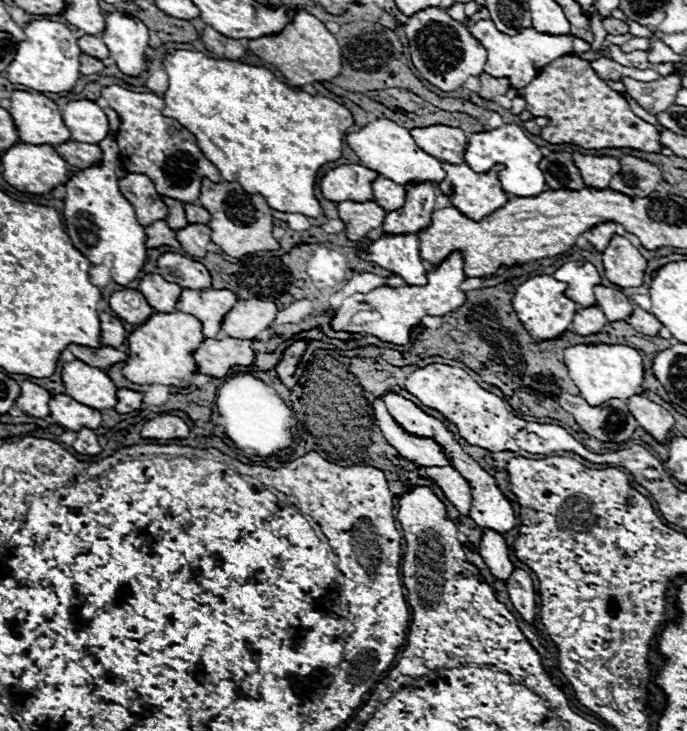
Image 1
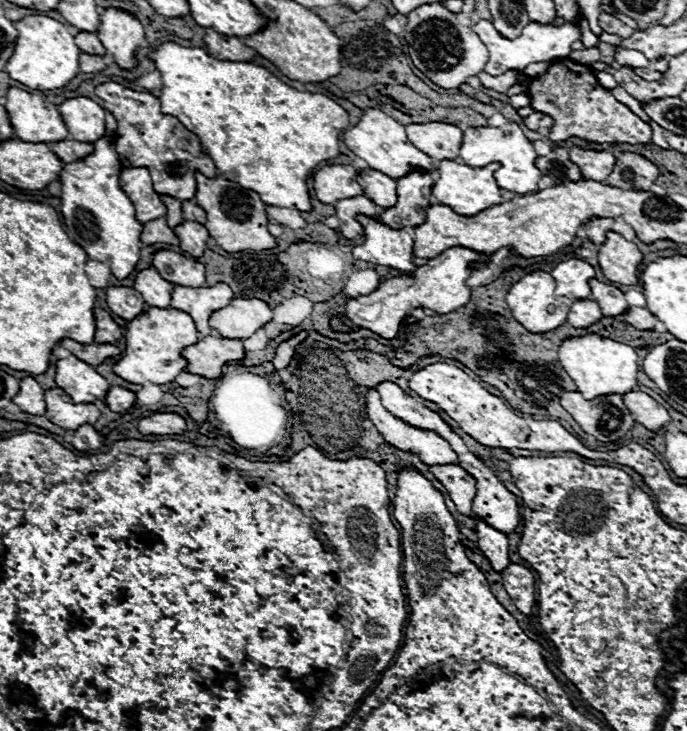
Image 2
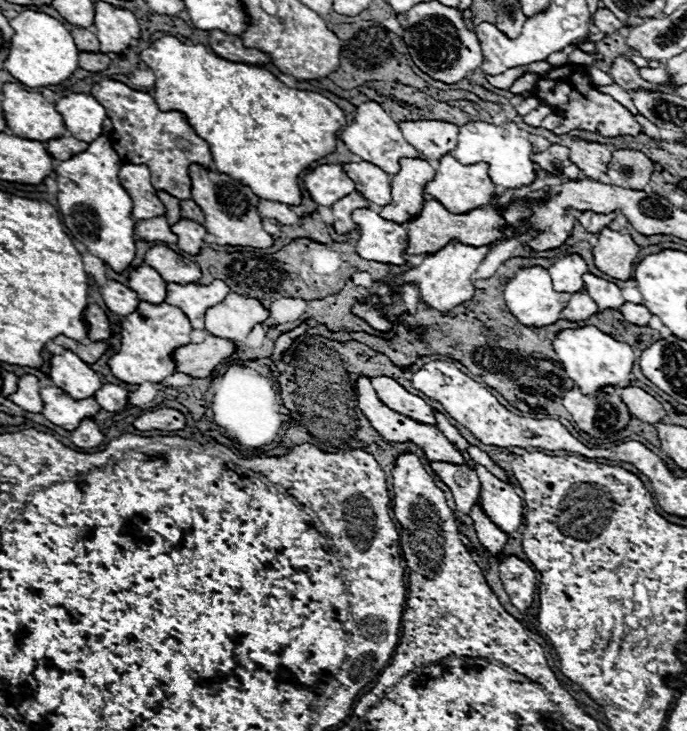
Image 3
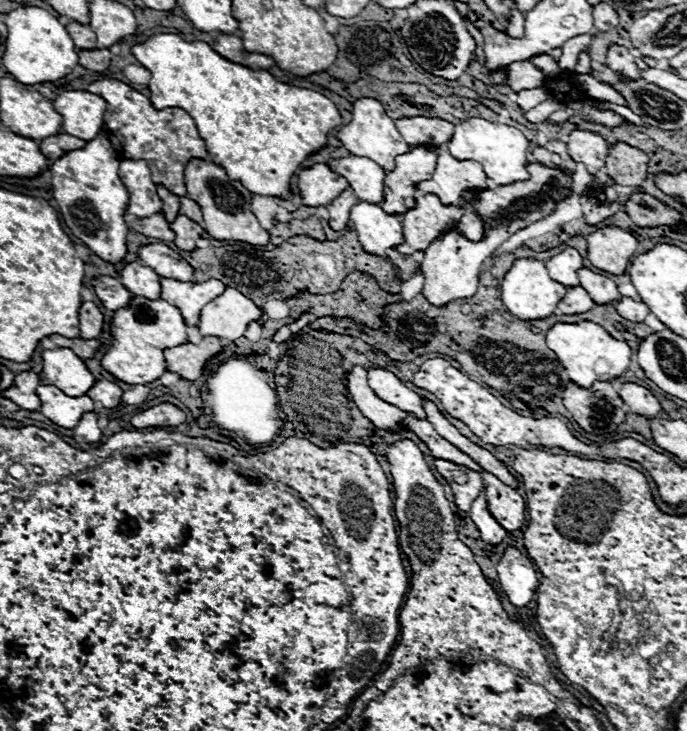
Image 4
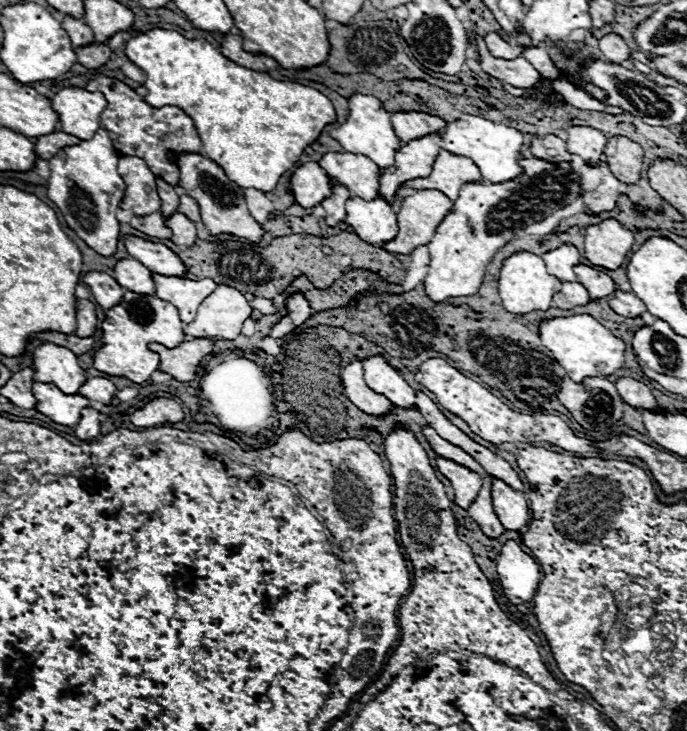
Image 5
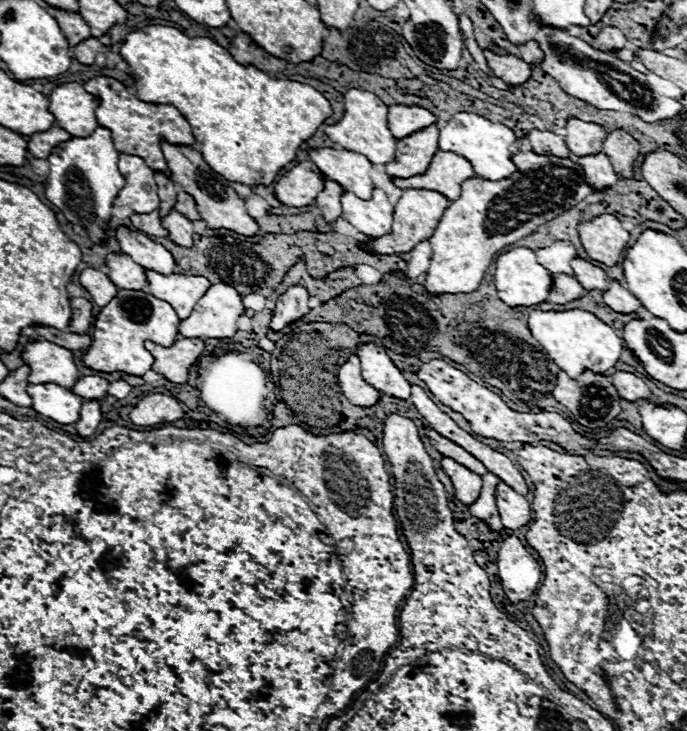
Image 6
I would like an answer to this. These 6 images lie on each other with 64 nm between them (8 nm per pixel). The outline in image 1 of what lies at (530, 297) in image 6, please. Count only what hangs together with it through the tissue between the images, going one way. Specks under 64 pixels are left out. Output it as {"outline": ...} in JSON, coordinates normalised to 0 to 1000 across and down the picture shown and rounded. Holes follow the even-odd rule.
{"outline":[[[774,378],[769,380],[763,389],[757,389],[748,399],[745,408],[745,421],[754,432],[754,438],[763,443],[763,449],[783,465],[801,465],[812,457],[818,457],[821,451],[830,449],[833,443],[833,432],[838,427],[838,413],[833,413],[830,408],[818,405],[818,399],[824,397],[824,389],[806,383],[803,378]]]}

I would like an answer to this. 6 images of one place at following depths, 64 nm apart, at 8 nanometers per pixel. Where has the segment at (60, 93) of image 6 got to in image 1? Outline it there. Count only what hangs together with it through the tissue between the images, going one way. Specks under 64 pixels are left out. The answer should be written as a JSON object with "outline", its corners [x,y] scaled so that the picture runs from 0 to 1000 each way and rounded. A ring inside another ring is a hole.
{"outline":[[[134,137],[99,140],[90,148],[90,161],[105,183],[105,192],[111,194],[143,197],[157,186],[157,161]]]}

